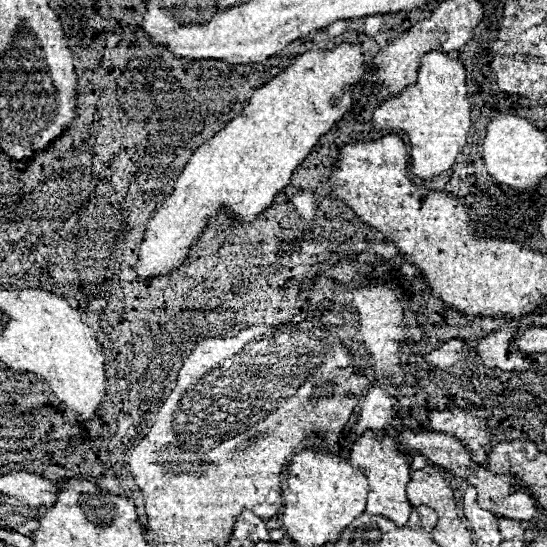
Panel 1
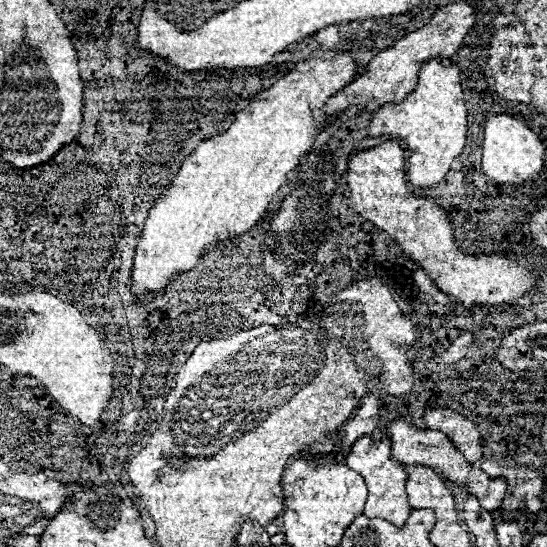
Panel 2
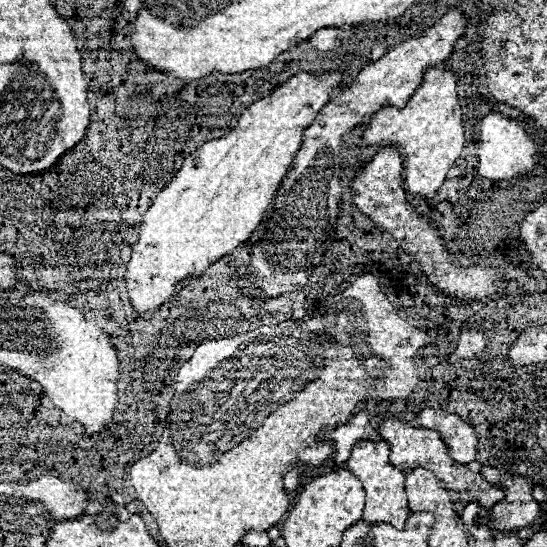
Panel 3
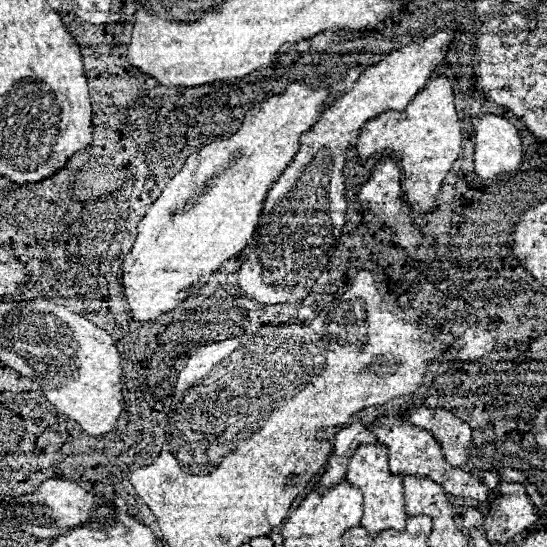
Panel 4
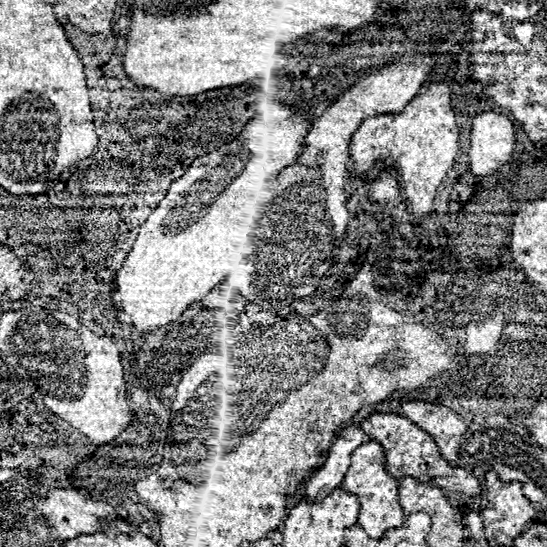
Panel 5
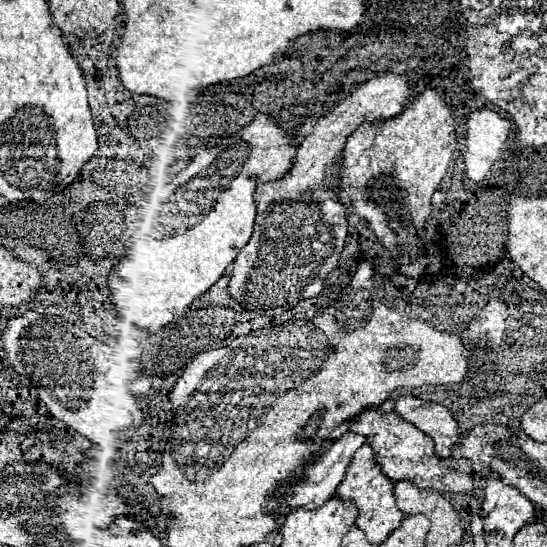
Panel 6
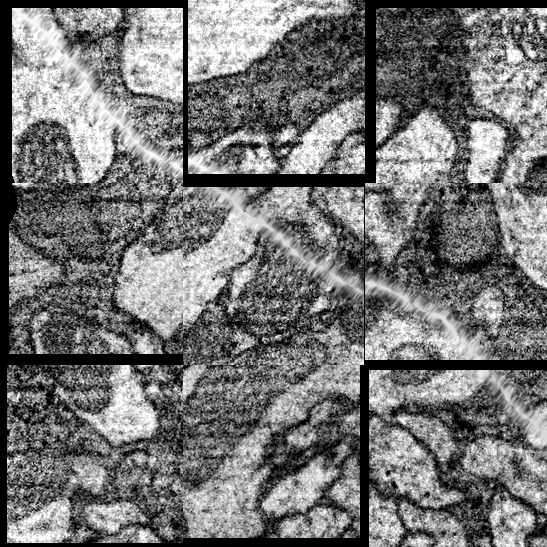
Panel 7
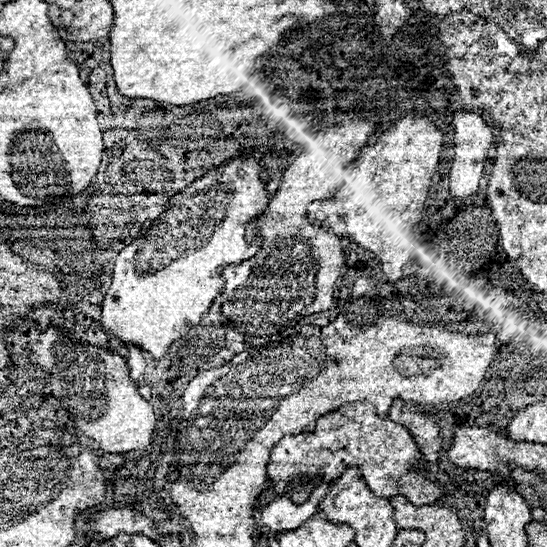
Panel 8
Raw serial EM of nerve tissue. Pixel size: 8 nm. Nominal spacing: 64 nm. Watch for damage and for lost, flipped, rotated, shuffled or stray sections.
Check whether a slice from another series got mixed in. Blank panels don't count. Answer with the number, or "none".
none

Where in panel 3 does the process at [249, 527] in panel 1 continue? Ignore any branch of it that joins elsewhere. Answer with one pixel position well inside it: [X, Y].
[256, 539]

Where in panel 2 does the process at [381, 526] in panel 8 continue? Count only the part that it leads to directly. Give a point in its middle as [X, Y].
[386, 480]

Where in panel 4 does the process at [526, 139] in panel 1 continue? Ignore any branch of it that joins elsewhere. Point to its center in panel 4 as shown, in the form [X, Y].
[499, 148]

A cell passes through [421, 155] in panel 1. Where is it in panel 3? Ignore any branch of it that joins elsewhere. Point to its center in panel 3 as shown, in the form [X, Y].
[430, 131]

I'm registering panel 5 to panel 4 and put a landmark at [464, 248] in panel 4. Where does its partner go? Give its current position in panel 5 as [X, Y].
[465, 244]

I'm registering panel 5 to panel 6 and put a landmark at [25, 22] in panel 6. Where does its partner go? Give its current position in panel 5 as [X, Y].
[25, 21]

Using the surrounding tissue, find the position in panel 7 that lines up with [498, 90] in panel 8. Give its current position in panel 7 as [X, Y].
[508, 97]

